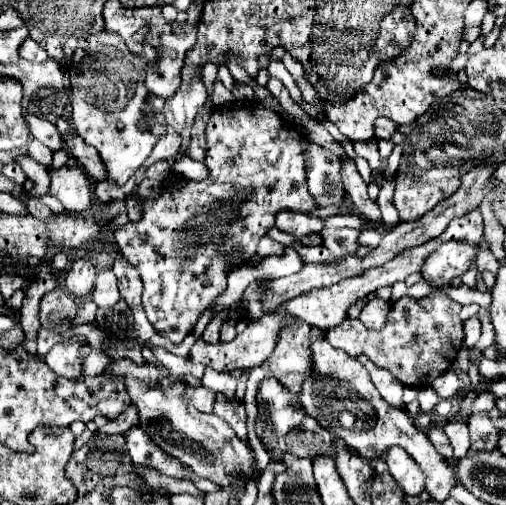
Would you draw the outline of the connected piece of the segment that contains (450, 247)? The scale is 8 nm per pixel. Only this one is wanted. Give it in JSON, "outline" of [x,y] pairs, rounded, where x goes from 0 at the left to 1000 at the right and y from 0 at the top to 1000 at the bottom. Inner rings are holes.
{"outline":[[[885,477],[870,485],[834,525],[830,541],[834,552],[854,568],[870,572],[889,564],[897,549],[909,549],[933,521],[941,505],[941,485],[913,481],[913,477]]]}

